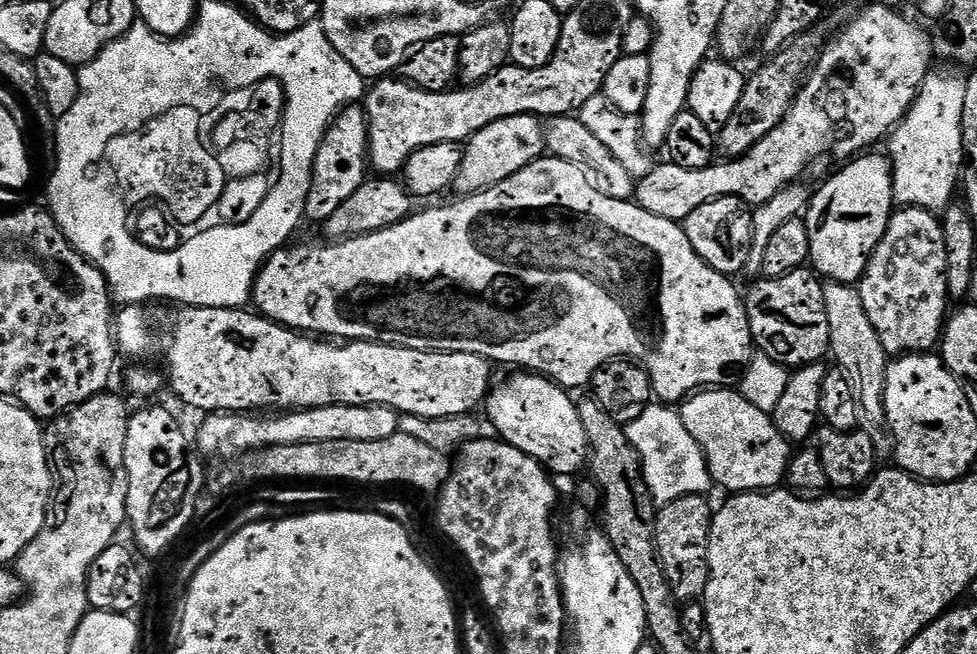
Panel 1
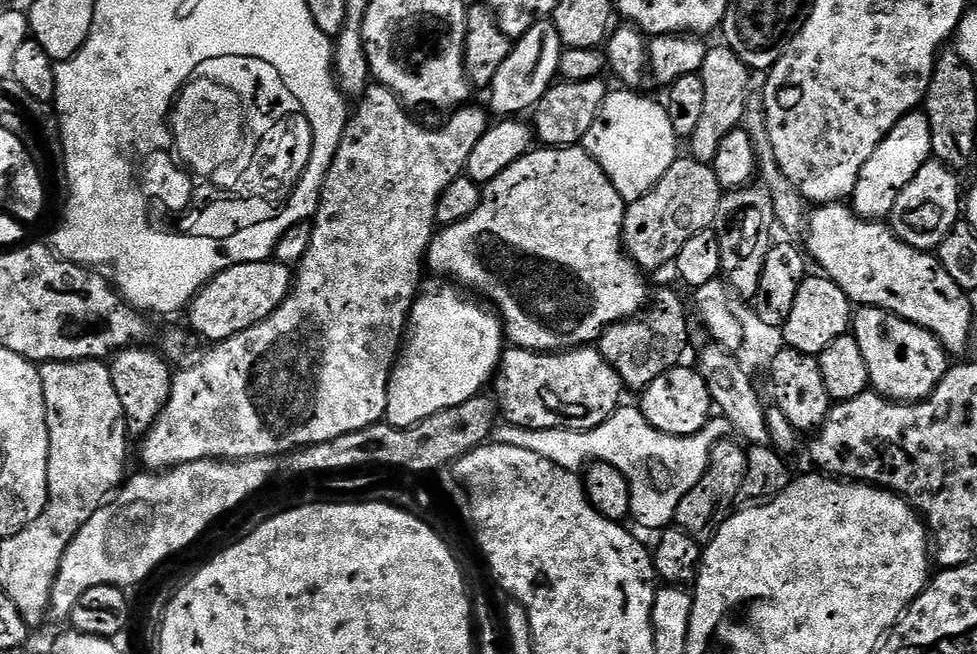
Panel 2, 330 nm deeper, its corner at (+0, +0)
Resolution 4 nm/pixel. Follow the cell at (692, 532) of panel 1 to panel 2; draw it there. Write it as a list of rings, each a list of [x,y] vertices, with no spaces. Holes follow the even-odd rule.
[[[721,442],[712,449],[712,459],[706,474],[702,474],[698,486],[694,486],[694,490],[690,490],[686,498],[682,498],[676,511],[675,527],[684,531],[701,546],[707,546],[722,526],[722,522],[732,515],[740,500],[740,487],[746,478],[747,451],[736,444],[728,443]]]

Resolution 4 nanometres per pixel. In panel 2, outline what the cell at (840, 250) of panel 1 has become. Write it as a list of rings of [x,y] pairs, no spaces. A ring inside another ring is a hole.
[[[917,110],[906,114],[892,127],[890,134],[870,154],[866,166],[862,166],[862,174],[858,174],[858,182],[850,197],[850,207],[862,220],[883,221],[891,217],[894,202],[898,202],[898,194],[906,190],[906,185],[927,160],[933,159],[930,146],[930,122],[923,111]]]

